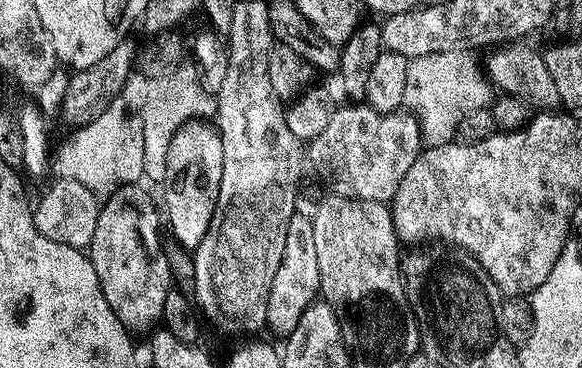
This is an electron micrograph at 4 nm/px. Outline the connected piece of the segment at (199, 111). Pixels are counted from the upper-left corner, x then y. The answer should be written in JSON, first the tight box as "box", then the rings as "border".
{"box":[135,64,216,184],"border":[[[192,64],[175,67],[171,72],[151,76],[144,73],[140,78],[140,94],[135,104],[142,118],[144,135],[144,157],[142,168],[147,181],[162,184],[166,176],[166,158],[169,156],[170,142],[177,132],[192,120],[206,122],[215,119],[216,99],[205,93],[199,80],[199,69]]]}

